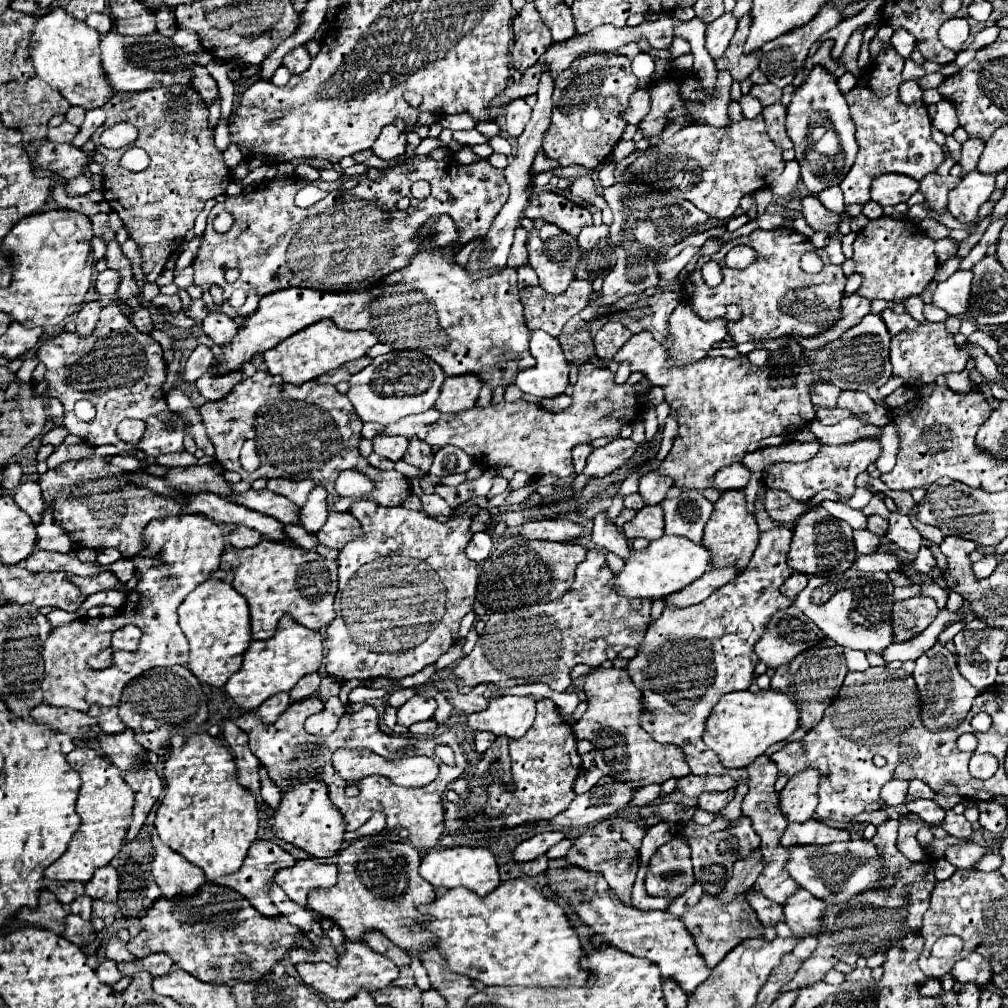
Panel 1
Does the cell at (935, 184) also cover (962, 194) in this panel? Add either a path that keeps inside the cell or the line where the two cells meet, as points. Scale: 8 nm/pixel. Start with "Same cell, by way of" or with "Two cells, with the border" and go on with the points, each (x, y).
Two cells, with the border (946, 209), (948, 205), (949, 191), (951, 189), (954, 189), (959, 184), (960, 177)

